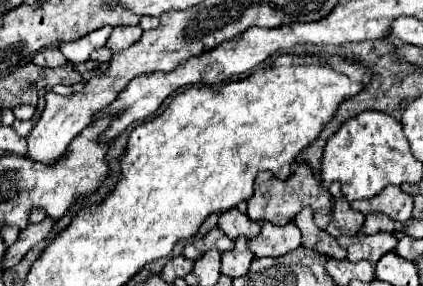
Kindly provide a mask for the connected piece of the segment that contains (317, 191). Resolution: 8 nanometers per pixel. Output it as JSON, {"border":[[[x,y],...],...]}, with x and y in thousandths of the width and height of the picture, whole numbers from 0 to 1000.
{"border":[[[709,577],[686,626],[662,633],[652,626],[643,605],[615,605],[605,619],[605,647],[600,647],[600,682],[586,703],[586,759],[600,773],[638,773],[648,787],[676,787],[695,766],[695,752],[719,731],[733,724],[742,738],[742,773],[757,801],[766,801],[780,780],[780,752],[785,752],[785,682],[775,675],[775,661],[742,619],[738,591],[728,577]]]}

